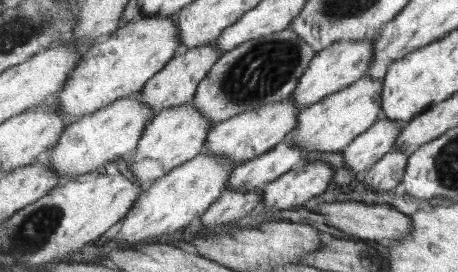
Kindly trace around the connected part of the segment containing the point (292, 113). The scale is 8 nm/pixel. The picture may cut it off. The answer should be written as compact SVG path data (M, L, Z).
M292 98L281 102L267 104L255 111L238 112L237 117L233 117L225 122L216 123L208 132L207 145L205 151L228 158L232 164L241 165L251 158L261 156L273 150L279 143L289 137L289 134L296 128L299 114L303 108L296 105Z

